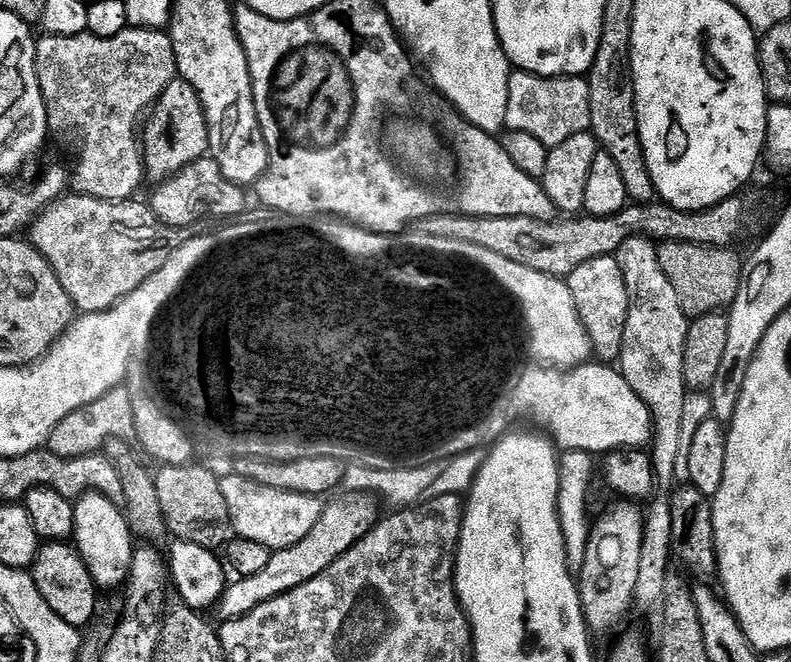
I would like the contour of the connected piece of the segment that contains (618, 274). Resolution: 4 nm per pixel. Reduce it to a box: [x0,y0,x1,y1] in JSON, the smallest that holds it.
[566,256,629,362]

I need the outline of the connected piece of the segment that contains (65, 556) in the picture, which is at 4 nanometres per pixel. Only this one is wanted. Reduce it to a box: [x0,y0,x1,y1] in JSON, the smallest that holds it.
[30,543,98,630]

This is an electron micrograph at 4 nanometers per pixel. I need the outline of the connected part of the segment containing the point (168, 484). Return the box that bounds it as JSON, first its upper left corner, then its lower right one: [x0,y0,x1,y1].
[155,462,233,550]

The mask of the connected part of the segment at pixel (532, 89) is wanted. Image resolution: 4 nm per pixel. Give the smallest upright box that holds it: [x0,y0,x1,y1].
[506,71,590,150]

